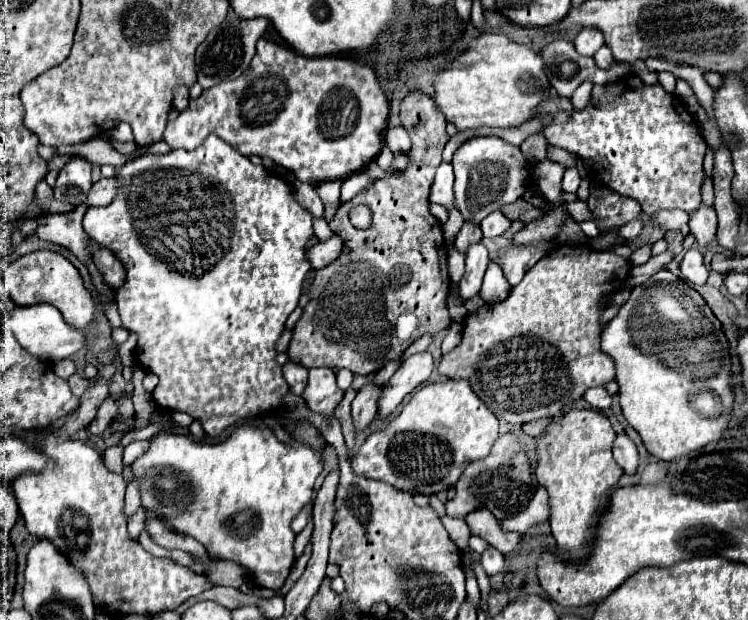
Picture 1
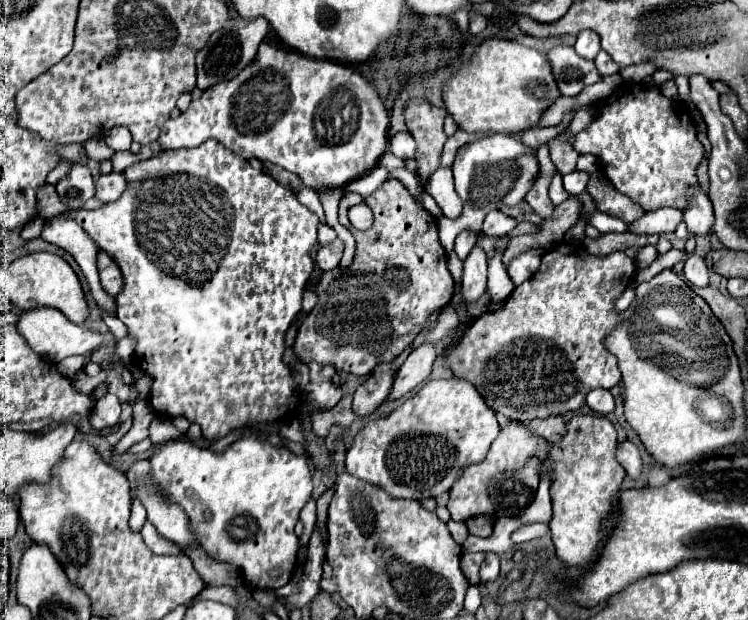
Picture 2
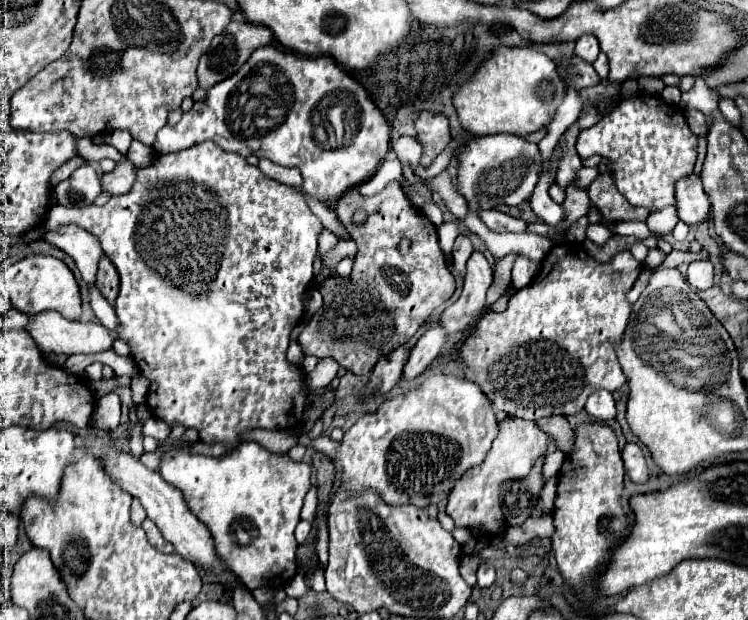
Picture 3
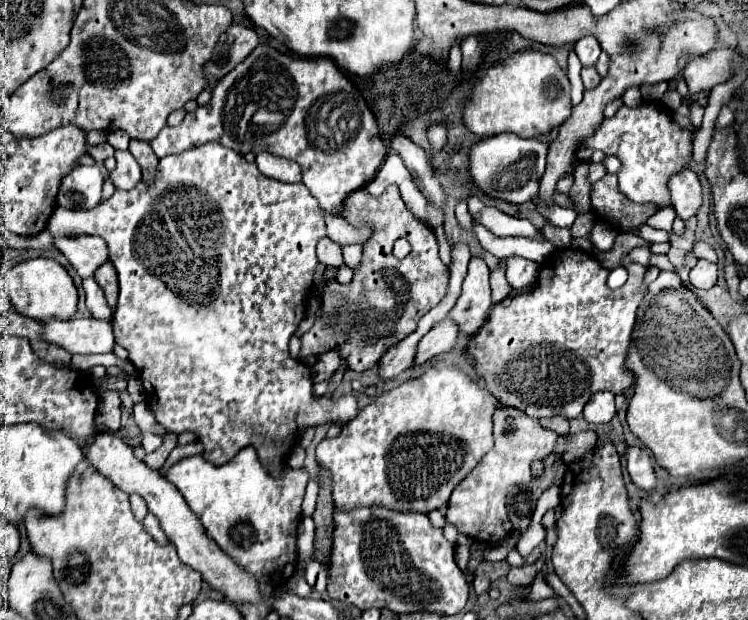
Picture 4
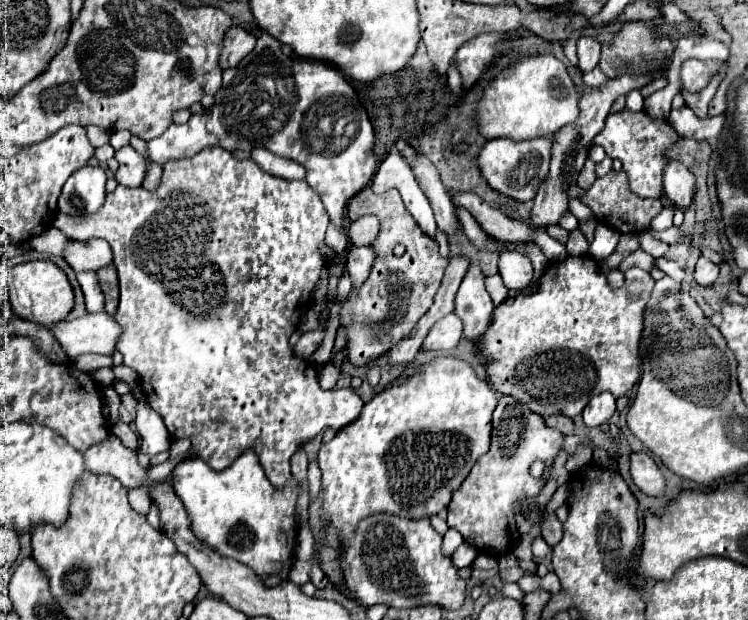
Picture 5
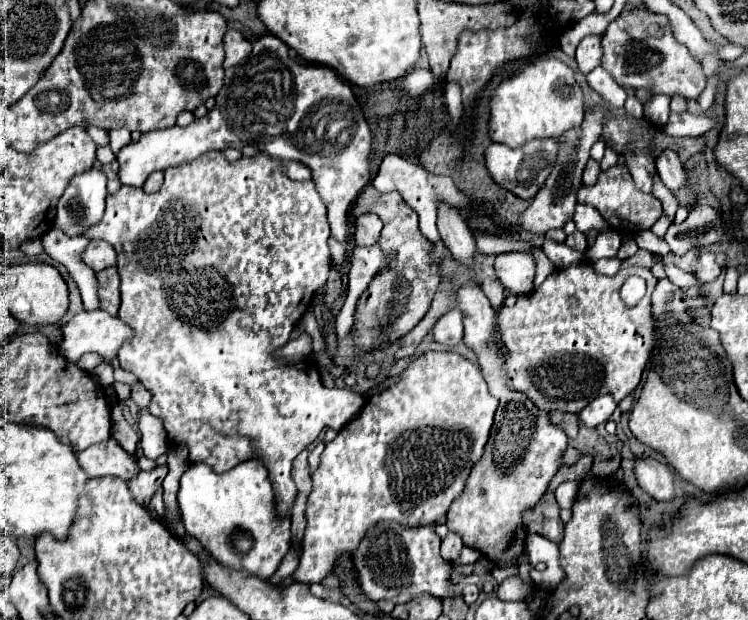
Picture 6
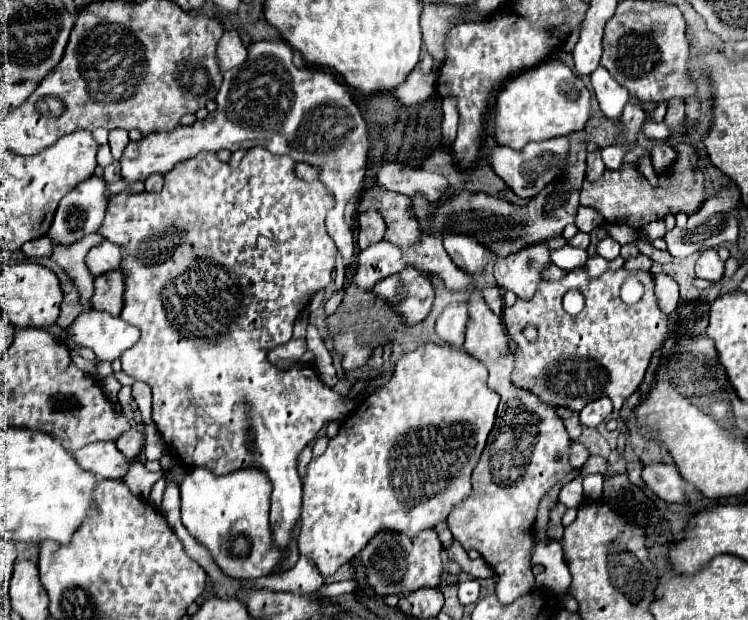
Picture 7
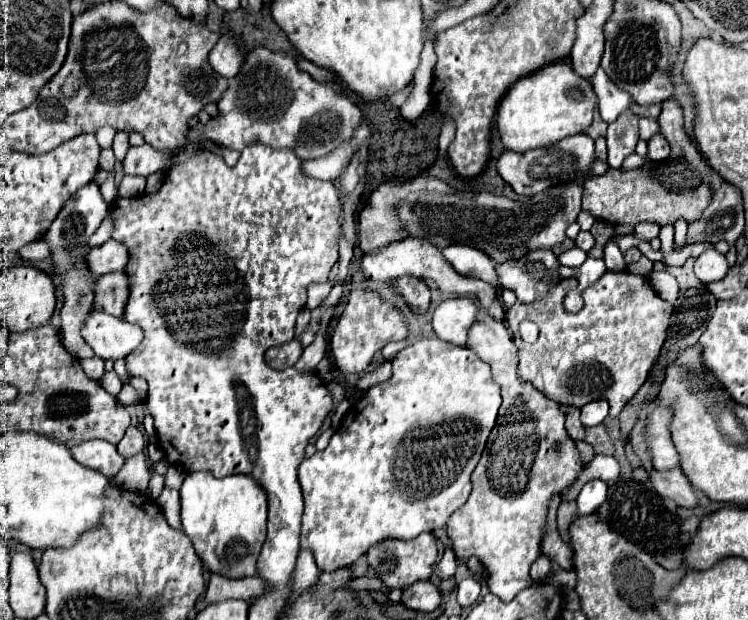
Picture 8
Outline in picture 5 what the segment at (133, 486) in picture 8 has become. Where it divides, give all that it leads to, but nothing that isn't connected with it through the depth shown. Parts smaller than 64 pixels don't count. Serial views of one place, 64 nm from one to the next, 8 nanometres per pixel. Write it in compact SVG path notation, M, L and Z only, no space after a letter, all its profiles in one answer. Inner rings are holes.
M168 458L164 464L158 464L158 466L152 466L148 470L148 482L164 482L170 474L172 474L172 468L176 466L176 460ZM148 484L138 486L138 488L132 488L132 490L128 490L128 492L130 492L128 496L130 496L132 508L134 508L136 512L140 512L140 514L148 514L148 508L150 508L150 504L152 504Z

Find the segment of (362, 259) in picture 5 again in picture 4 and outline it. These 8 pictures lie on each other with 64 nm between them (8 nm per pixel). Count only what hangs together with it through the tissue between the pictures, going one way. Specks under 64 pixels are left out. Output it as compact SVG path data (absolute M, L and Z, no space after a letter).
M350 244L350 246L344 246L342 250L344 250L344 262L346 262L346 266L352 268L352 270L360 268L362 250L364 250L364 248L362 248L360 244Z

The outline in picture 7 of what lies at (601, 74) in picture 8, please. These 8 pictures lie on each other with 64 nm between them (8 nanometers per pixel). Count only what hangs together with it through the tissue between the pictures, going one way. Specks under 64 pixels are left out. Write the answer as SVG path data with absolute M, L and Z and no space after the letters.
M604 66L596 68L590 78L592 78L594 94L596 94L598 102L600 102L602 114L606 118L610 118L610 120L618 120L624 106L630 100L628 90L624 90L620 84L616 84L616 80L608 74L608 70Z

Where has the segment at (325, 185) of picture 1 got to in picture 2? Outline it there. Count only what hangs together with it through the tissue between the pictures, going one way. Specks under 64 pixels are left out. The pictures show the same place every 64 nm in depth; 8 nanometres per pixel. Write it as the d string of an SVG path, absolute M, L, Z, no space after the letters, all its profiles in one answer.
M324 190L324 194L320 194L324 212L326 212L326 222L334 230L340 226L338 224L338 200L340 200L340 196L342 196L342 190Z

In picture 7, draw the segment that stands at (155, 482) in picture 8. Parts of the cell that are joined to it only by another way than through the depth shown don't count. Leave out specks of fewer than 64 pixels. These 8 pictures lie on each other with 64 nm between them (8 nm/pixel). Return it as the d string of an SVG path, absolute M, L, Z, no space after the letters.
M160 478L152 490L150 490L150 502L154 508L160 508L160 500L162 500L162 492L164 492L164 486L166 486L166 478Z

